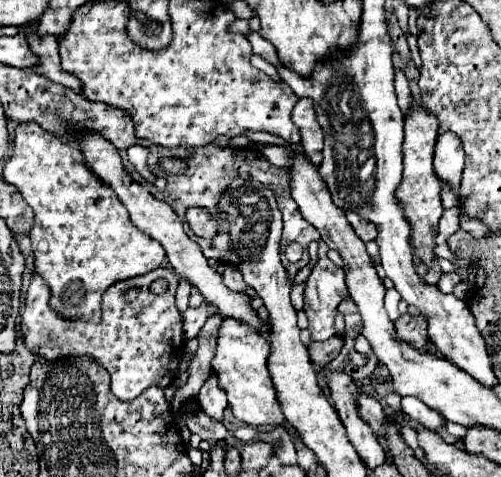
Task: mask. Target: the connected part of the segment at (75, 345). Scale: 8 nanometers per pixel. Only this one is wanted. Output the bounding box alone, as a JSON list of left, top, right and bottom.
[20,267,184,401]

